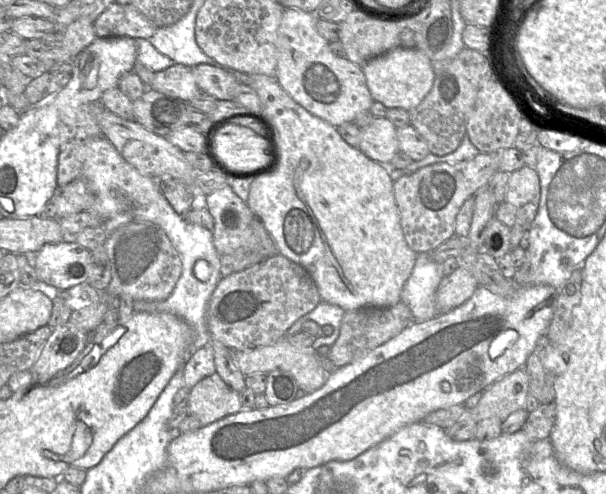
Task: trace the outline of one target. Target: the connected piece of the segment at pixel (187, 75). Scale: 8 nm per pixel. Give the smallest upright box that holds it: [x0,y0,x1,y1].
[148,64,202,101]

